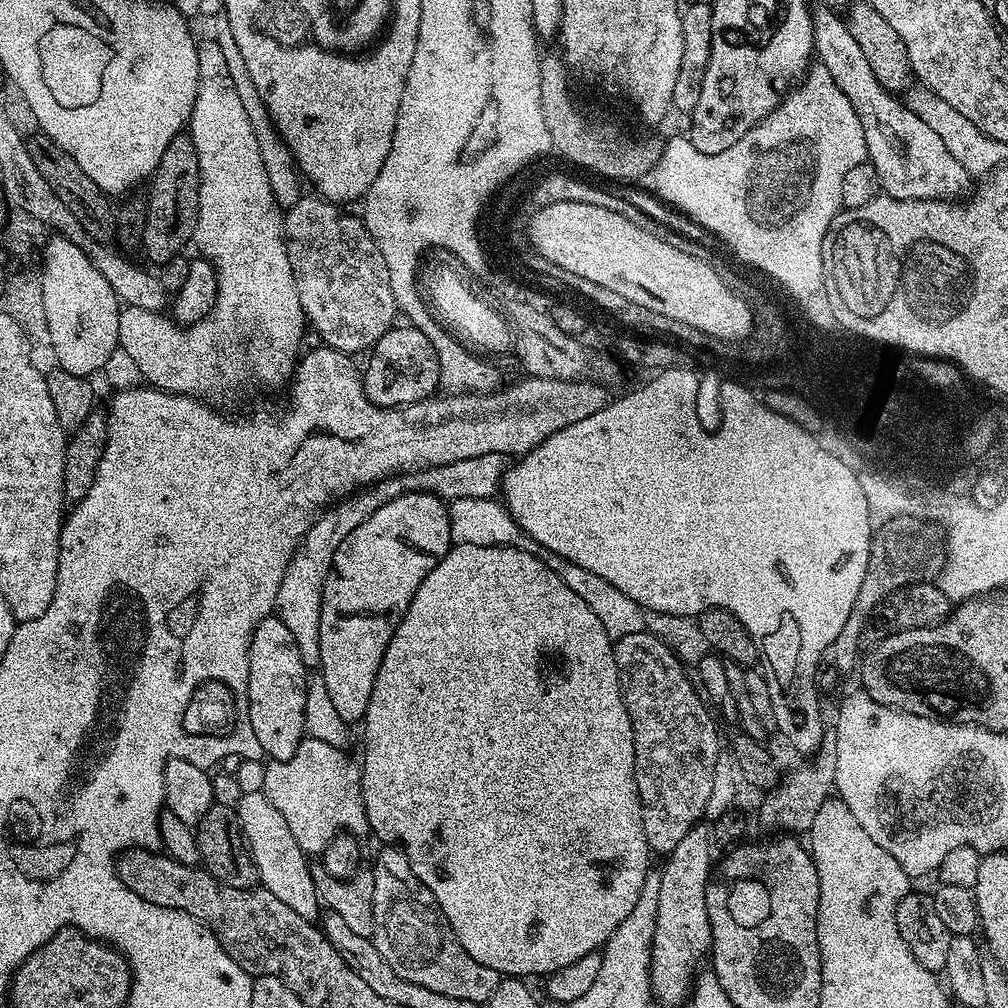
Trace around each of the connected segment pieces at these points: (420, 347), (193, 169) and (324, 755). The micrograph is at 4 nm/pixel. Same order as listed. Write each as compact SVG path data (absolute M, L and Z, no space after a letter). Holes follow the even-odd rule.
M394 326L382 334L380 341L370 349L368 369L365 367L362 372L364 393L379 408L417 404L419 400L429 399L441 387L438 354L430 338L426 338L425 329L420 326L400 327Z
M191 135L175 136L170 146L166 146L147 188L148 209L142 214L145 228L145 246L142 252L149 261L157 260L157 265L163 266L168 260L181 255L185 251L184 247L187 244L189 247L190 241L196 235L200 209L200 171L198 150L194 150ZM180 172L184 172L184 176L180 176Z
M308 736L290 758L273 760L266 767L263 793L286 818L290 834L294 834L298 846L309 857L319 857L333 838L345 830L353 834L369 831L360 793L362 768L348 754L345 749L330 746L330 742L318 742L318 738Z

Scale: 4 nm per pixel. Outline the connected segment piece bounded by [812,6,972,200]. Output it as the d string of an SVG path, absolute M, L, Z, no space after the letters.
M823 6L813 9L813 51L821 67L829 70L835 84L855 107L866 140L867 161L878 173L881 191L896 200L952 200L961 197L958 195L972 182L969 172L950 154L942 138L926 122L881 86L874 77L870 62L850 34L847 21L838 15L835 9Z

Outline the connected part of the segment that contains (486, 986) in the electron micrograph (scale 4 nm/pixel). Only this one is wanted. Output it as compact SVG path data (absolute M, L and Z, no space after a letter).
M396 850L389 860L381 862L374 868L376 885L374 886L374 930L370 937L378 954L390 962L390 970L398 974L406 982L414 982L414 986L426 986L426 990L434 990L434 994L446 994L446 998L462 998L466 1002L483 1005L494 994L502 979L500 973L490 970L490 966L482 966L482 962L474 962L453 934L452 927L440 913L434 894L425 884L421 884L412 869L408 866L408 857L403 851Z

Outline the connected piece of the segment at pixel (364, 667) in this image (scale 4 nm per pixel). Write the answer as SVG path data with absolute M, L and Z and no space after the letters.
M408 492L405 496L394 498L394 502L386 502L386 506L374 510L374 514L370 514L370 518L366 518L366 522L362 522L362 526L358 526L358 530L354 530L354 534L350 534L346 538L346 542L342 542L342 546L338 546L338 550L334 554L332 572L326 578L326 586L322 594L320 663L318 665L318 672L319 675L324 677L326 690L330 690L330 698L334 701L334 707L338 709L338 714L341 715L348 725L355 725L355 720L356 723L363 721L368 709L368 703L370 702L370 694L374 690L374 678L378 678L378 666L382 666L382 658L386 654L386 646L390 646L390 638L394 638L394 630L398 626L398 622L402 622L402 618L406 614L406 610L410 606L410 602L414 598L418 586L422 586L426 574L430 574L430 570L436 565L436 561L441 560L453 547L452 535L450 534L450 518L448 517L448 504L441 500L440 497L433 496L430 492Z

